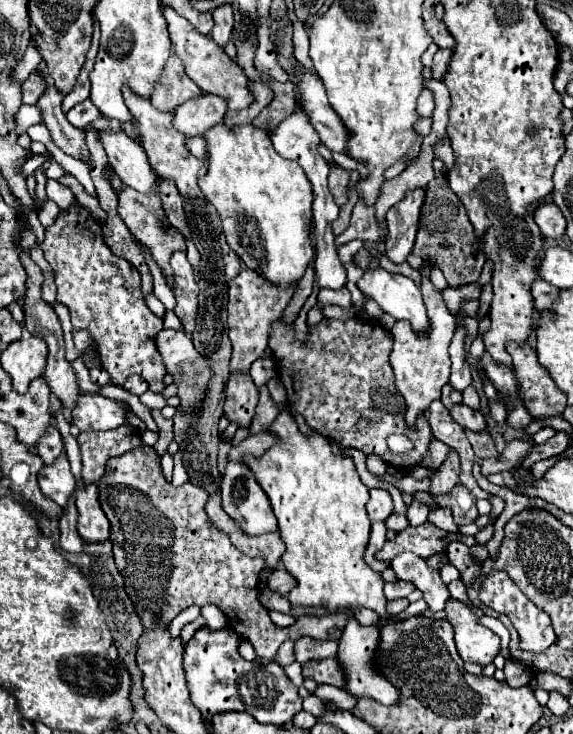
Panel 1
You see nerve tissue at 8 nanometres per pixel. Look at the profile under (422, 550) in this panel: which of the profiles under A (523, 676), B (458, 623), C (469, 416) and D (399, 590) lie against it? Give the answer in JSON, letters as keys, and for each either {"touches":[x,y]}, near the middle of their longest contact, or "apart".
{"A":"apart","B":"apart","C":"apart","D":"apart"}

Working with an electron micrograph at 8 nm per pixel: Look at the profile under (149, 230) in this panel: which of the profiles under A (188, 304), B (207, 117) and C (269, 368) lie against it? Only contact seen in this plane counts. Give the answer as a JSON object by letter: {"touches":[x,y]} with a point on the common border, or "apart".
{"A":{"touches":[170,257]},"B":"apart","C":"apart"}

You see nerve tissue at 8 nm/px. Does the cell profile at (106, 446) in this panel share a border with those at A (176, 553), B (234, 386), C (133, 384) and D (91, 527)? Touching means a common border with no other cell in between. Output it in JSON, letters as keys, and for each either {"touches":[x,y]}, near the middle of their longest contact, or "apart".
{"A":{"touches":[117,456]},"B":"apart","C":"apart","D":{"touches":[87,484]}}

